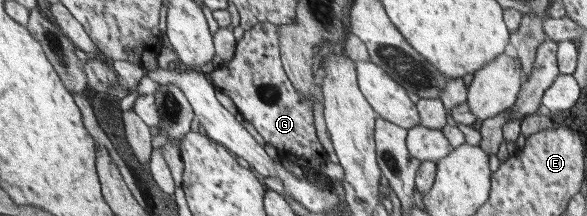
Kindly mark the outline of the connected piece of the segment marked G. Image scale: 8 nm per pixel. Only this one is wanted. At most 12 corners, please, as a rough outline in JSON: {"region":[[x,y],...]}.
{"region":[[259,22],[212,84],[315,186],[328,152],[279,26]]}

